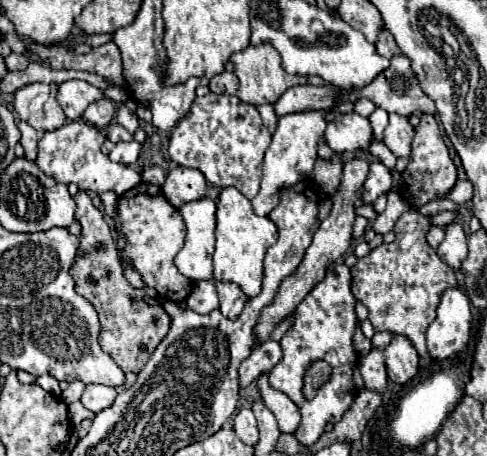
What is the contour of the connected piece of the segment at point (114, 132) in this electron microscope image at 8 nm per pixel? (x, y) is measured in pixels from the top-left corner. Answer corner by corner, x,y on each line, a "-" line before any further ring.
112,122
112,124
106,128
106,138
112,140
112,142
120,142
120,140
130,142
130,140
132,140
132,134
130,134
128,130
124,130
120,124

